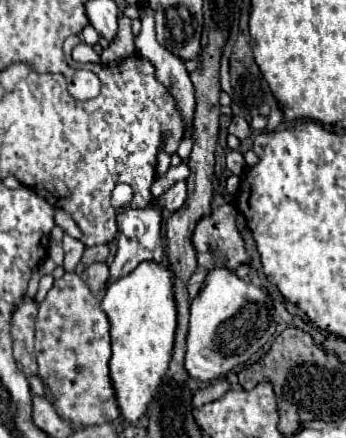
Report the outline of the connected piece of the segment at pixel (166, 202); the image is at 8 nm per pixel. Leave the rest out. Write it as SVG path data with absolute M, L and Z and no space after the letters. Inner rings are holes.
M178 181L172 189L168 189L166 193L162 193L160 197L154 199L156 205L160 205L162 209L168 209L168 211L178 211L184 201L186 201L186 183L184 181Z

